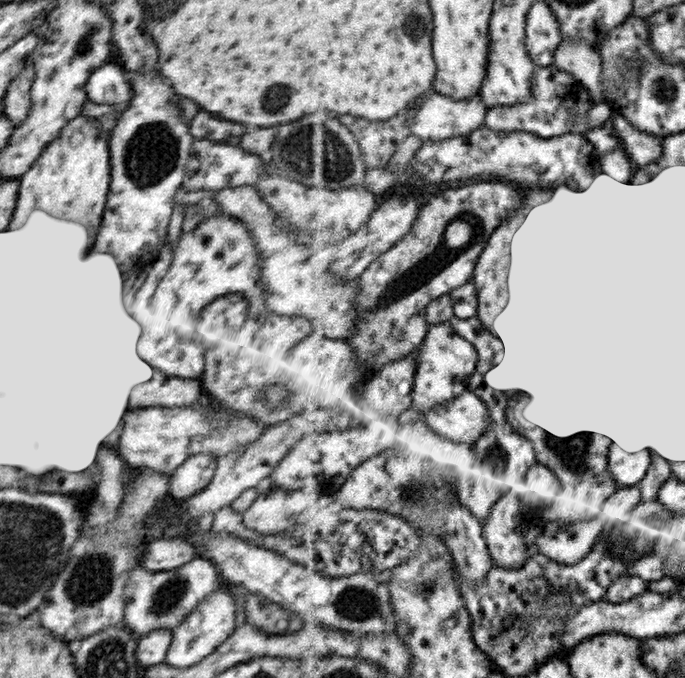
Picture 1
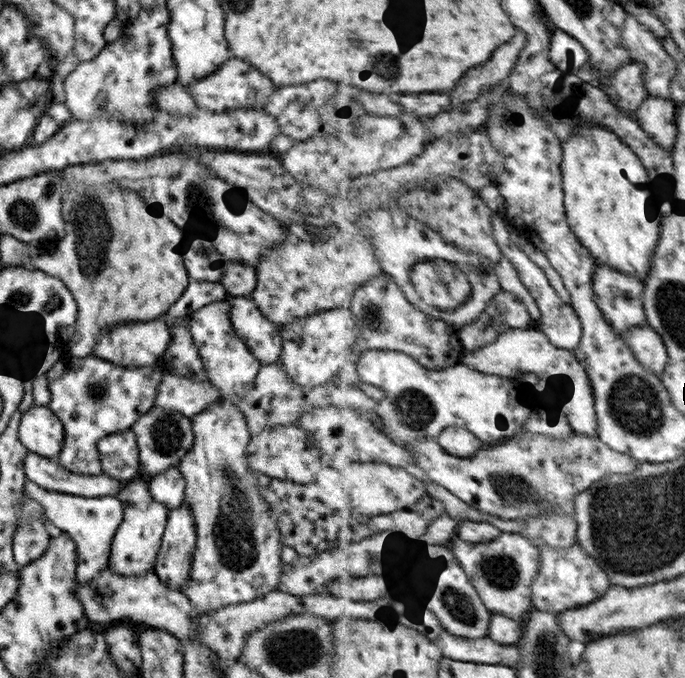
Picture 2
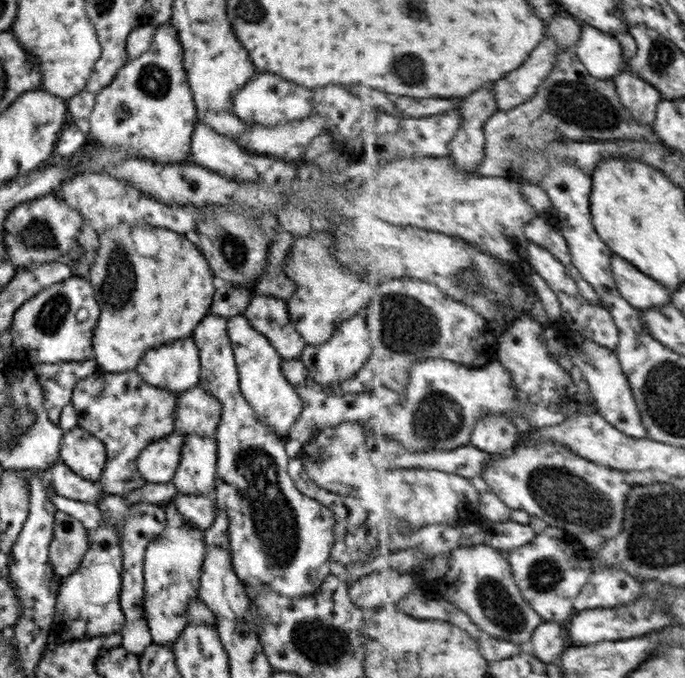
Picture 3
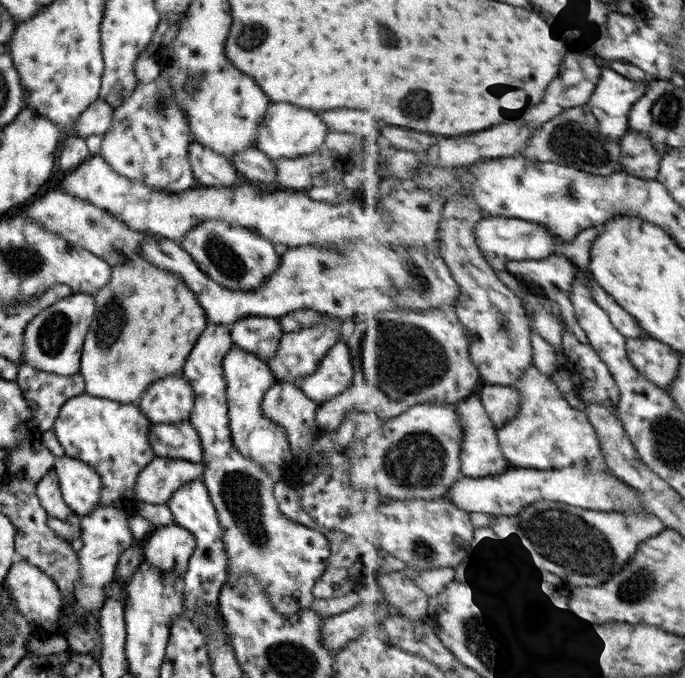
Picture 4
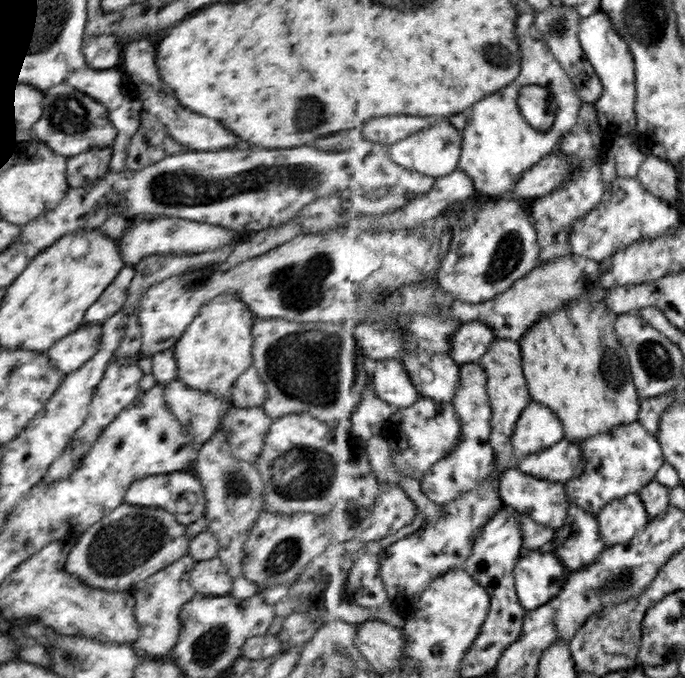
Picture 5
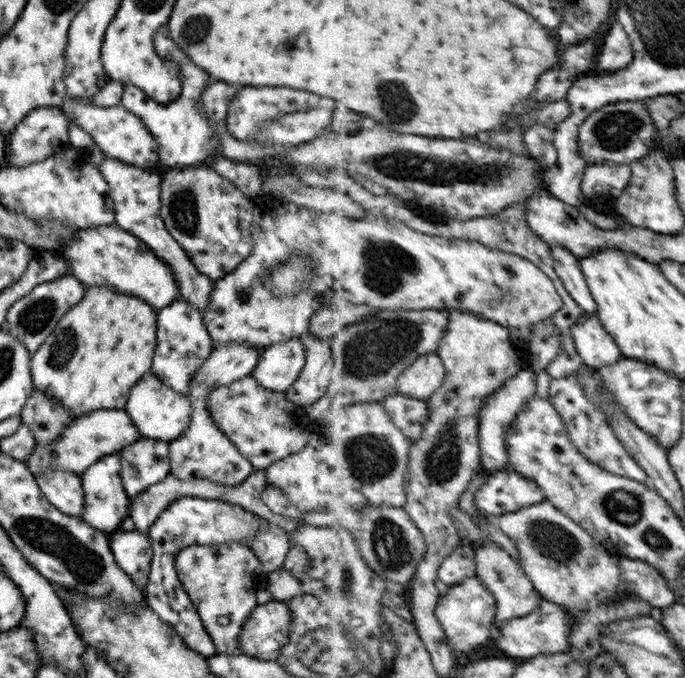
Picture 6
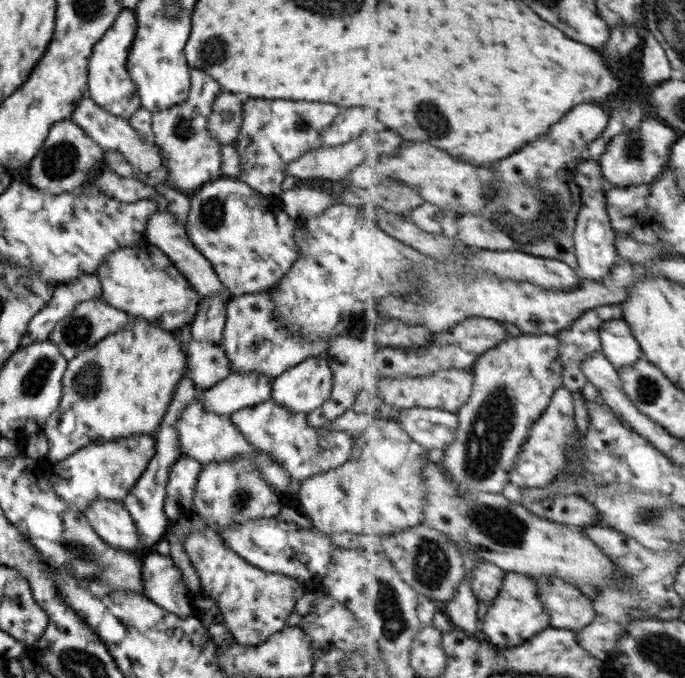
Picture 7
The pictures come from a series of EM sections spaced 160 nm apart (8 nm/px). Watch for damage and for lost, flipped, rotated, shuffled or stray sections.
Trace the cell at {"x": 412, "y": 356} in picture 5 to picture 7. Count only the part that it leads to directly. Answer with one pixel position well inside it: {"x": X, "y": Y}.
{"x": 237, "y": 391}

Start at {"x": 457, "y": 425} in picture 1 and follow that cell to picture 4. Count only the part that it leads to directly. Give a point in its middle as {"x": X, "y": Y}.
{"x": 172, "y": 440}

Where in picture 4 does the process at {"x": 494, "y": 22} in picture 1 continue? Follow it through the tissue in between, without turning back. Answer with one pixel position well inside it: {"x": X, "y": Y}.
{"x": 149, "y": 139}

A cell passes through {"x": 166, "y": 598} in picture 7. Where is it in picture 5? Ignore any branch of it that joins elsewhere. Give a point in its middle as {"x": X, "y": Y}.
{"x": 538, "y": 575}

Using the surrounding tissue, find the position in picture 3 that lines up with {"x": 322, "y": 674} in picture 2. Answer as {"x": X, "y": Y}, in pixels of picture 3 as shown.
{"x": 367, "y": 677}

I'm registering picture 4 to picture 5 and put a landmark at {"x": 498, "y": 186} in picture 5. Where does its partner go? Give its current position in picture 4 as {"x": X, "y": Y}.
{"x": 228, "y": 171}

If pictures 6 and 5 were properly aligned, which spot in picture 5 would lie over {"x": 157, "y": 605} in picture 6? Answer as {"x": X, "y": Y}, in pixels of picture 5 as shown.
{"x": 507, "y": 638}

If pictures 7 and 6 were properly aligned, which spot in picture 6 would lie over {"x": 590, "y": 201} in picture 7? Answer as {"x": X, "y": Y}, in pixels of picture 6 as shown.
{"x": 560, "y": 192}

